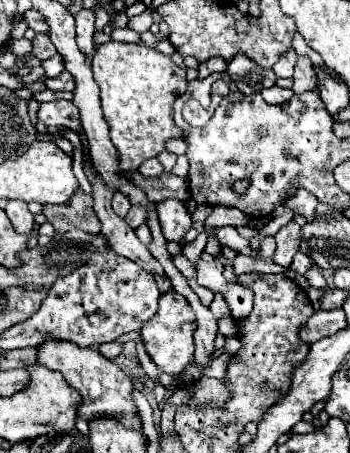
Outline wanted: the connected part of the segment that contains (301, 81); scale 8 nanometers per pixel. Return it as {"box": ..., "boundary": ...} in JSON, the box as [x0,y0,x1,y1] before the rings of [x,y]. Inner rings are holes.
{"box":[293,55,317,91],"boundary":[[[299,55],[297,65],[295,65],[295,75],[293,75],[293,91],[309,91],[313,89],[317,77],[315,77],[315,67],[307,55]]]}

